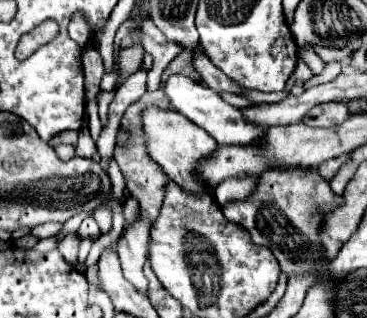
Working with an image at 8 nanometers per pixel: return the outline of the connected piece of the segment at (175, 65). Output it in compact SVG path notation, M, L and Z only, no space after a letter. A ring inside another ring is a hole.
M183 49L183 51L169 63L169 67L163 71L161 83L165 83L171 75L185 75L185 77L191 77L193 81L201 81L201 75L197 73L197 69L193 69L193 53L189 53L189 49Z

